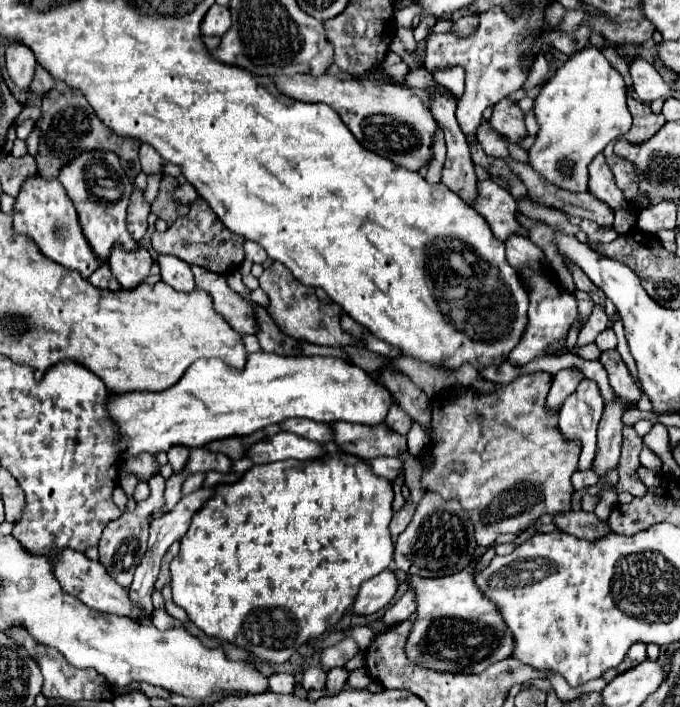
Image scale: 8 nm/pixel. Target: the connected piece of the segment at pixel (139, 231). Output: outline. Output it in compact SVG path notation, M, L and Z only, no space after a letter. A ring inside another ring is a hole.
M133 188L129 208L127 208L127 230L133 236L133 240L143 240L147 232L147 216L149 216L151 204L145 200L143 190Z

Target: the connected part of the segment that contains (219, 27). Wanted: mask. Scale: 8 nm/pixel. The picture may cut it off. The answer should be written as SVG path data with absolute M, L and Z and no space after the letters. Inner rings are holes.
M213 4L201 22L201 34L205 36L221 36L231 26L231 14L227 6Z

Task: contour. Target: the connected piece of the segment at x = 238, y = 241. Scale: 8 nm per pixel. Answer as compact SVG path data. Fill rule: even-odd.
M203 198L195 200L191 204L189 214L183 218L177 218L167 228L167 232L155 232L151 236L151 246L157 254L171 254L171 256L185 260L187 264L197 264L197 266L203 266L217 274L225 274L225 272L241 266L241 262L243 262L243 238L229 232Z

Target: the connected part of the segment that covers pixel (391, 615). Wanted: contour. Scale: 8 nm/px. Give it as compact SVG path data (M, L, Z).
M405 592L401 596L401 600L397 600L391 608L385 610L385 614L383 614L381 620L383 620L385 626L391 626L391 624L397 624L397 622L407 620L411 614L413 614L413 594Z

